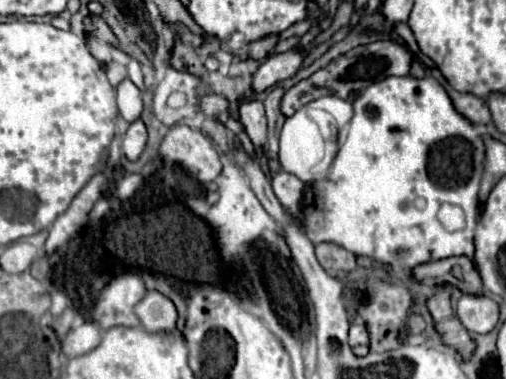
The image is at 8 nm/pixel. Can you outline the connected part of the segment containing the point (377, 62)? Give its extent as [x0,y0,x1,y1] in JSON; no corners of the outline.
[279,42,411,118]

